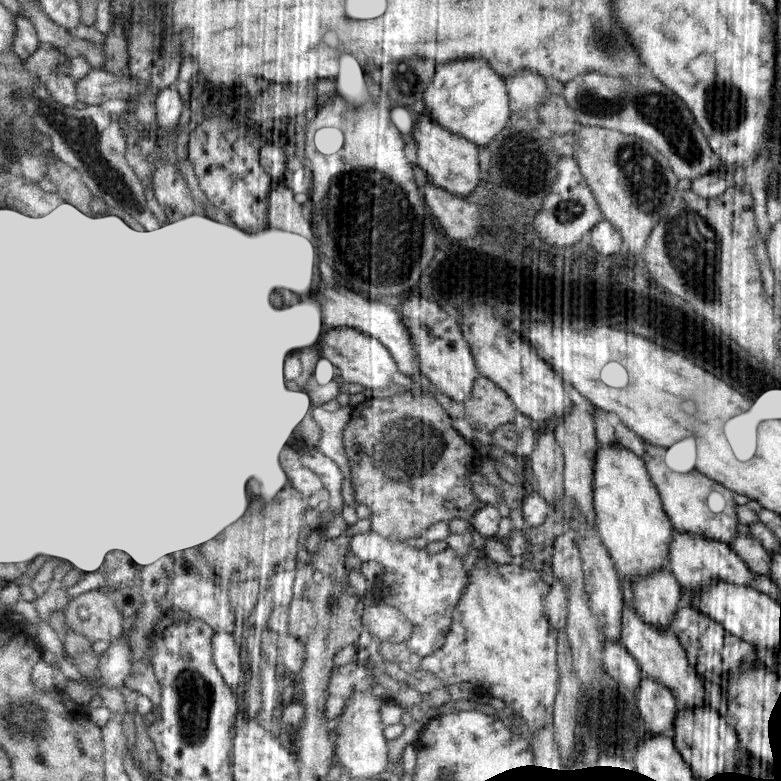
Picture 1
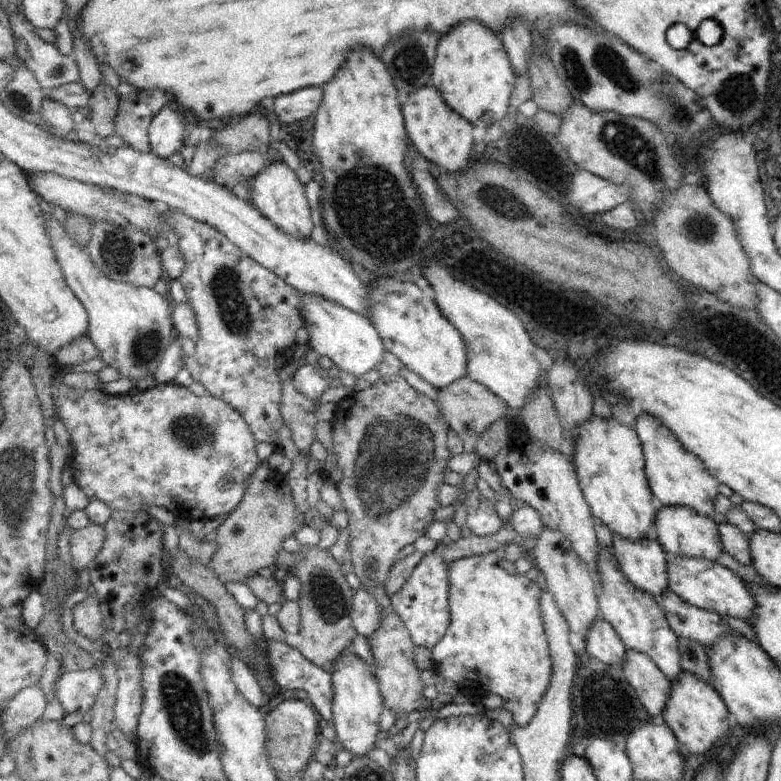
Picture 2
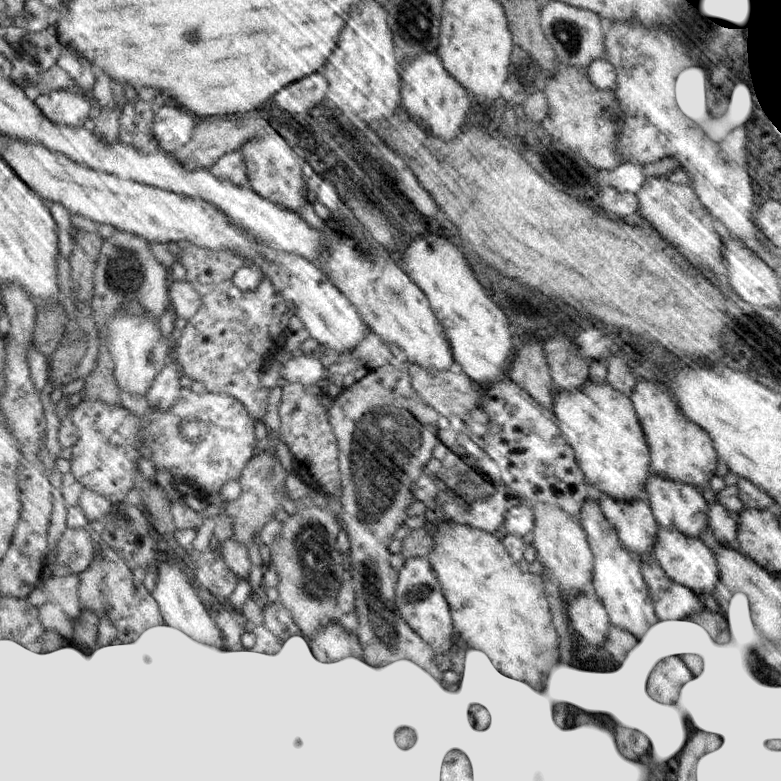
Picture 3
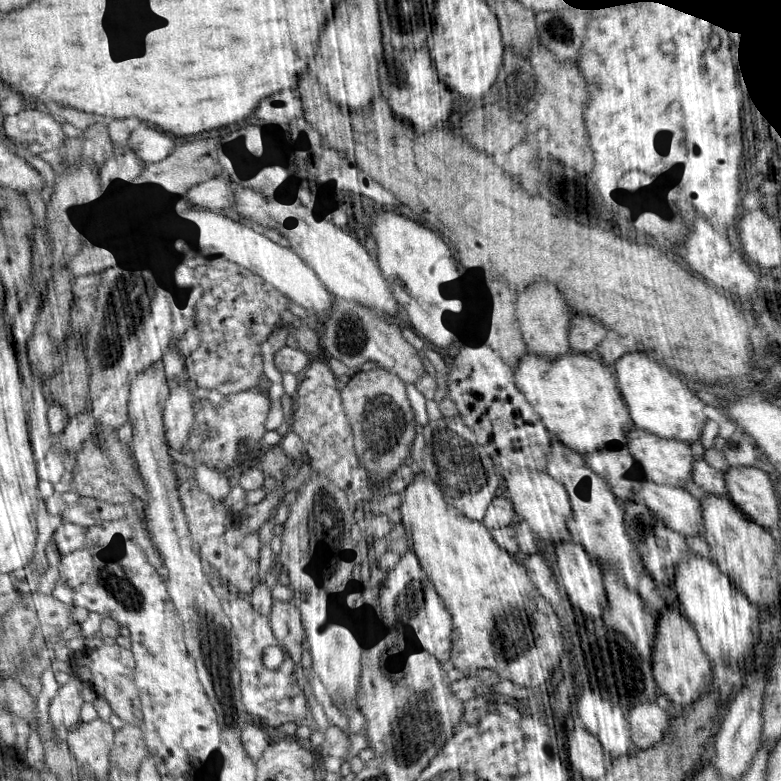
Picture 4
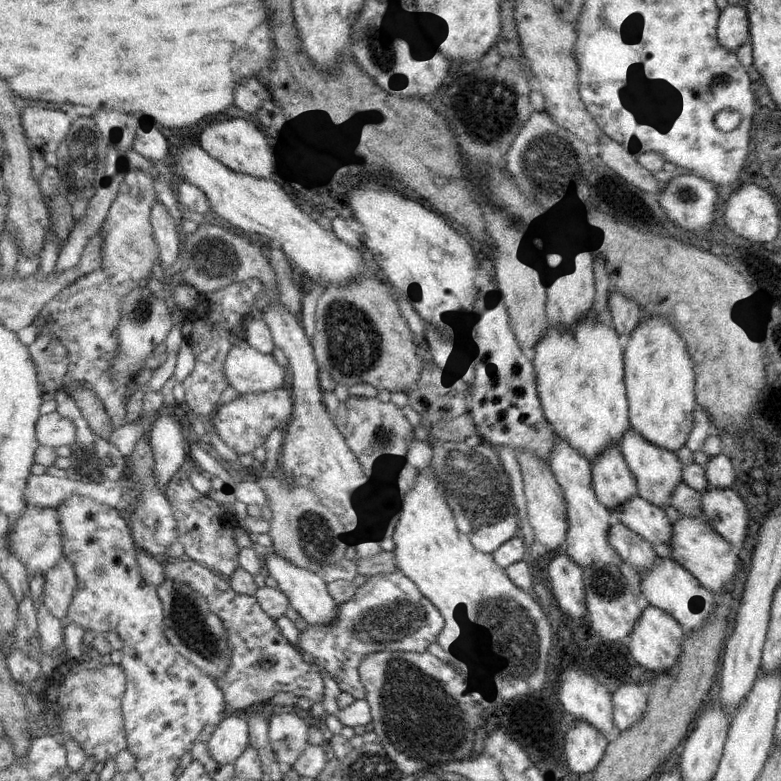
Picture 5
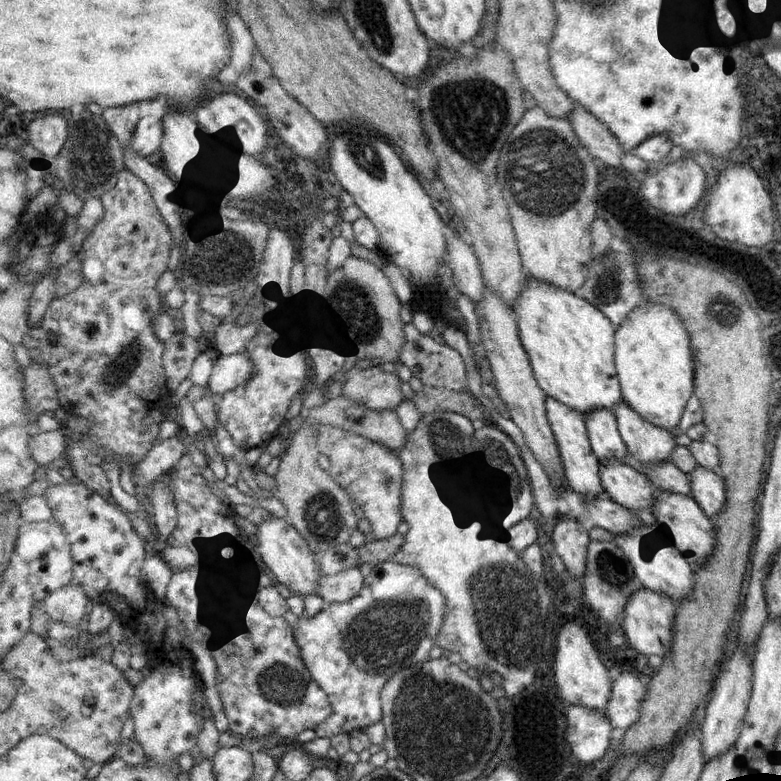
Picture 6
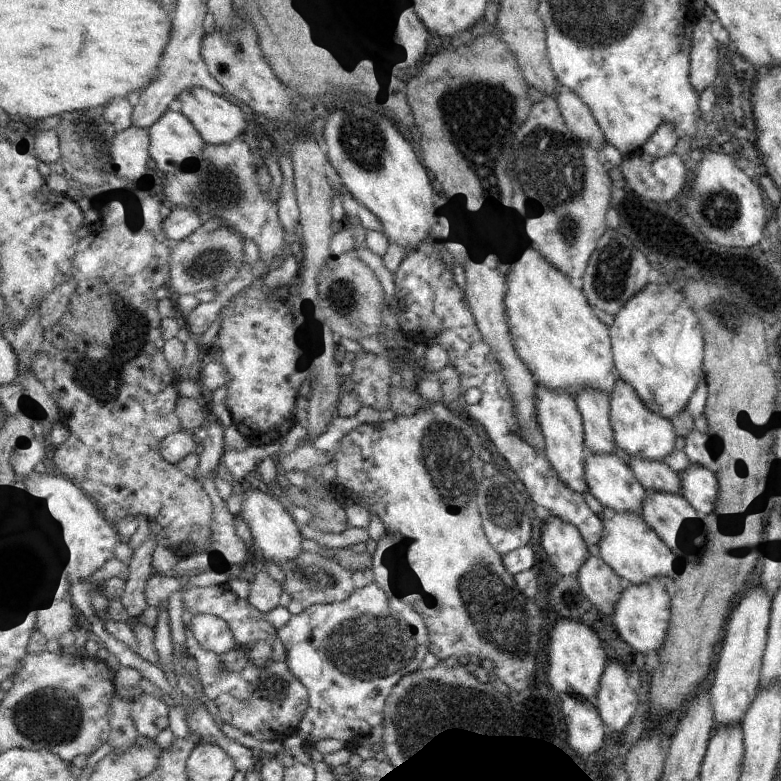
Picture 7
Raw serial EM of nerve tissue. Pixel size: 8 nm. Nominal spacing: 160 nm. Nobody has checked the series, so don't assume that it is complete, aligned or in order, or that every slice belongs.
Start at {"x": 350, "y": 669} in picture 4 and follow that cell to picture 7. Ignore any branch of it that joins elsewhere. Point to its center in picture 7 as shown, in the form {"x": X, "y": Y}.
{"x": 274, "y": 531}

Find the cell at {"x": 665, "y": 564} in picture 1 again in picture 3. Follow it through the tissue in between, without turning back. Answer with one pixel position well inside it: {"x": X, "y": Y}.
{"x": 599, "y": 418}

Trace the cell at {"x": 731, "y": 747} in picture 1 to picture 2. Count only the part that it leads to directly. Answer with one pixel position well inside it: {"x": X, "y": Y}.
{"x": 696, "y": 714}

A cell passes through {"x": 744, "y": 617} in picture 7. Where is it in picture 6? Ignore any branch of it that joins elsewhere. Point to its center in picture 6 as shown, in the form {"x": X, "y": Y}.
{"x": 725, "y": 716}

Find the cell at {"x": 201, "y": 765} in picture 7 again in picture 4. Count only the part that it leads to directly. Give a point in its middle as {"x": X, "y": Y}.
{"x": 212, "y": 643}

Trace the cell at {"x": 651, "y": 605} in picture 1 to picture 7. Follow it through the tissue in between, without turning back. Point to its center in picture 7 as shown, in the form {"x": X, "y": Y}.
{"x": 595, "y": 407}

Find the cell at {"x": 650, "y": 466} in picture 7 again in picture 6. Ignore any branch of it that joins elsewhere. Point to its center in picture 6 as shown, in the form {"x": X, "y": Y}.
{"x": 665, "y": 476}

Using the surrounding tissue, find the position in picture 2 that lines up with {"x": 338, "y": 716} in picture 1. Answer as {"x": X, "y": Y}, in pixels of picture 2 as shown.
{"x": 342, "y": 710}

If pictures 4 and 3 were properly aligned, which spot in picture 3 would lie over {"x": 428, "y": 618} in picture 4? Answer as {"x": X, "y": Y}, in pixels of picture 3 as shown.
{"x": 431, "y": 620}

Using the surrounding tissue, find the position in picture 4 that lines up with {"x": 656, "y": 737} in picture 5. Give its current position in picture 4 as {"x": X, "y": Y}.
{"x": 667, "y": 752}

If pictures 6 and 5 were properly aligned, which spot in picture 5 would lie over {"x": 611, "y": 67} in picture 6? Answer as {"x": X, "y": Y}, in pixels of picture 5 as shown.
{"x": 617, "y": 73}

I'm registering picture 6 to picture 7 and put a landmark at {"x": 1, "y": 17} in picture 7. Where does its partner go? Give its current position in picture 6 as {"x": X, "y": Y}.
{"x": 11, "y": 10}

